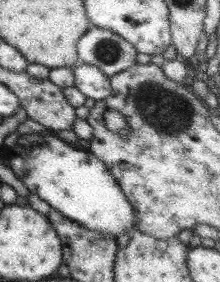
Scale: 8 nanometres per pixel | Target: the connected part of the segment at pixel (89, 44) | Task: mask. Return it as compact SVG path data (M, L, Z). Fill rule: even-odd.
M90 27L77 42L80 63L94 65L111 77L134 66L138 51L110 29Z

